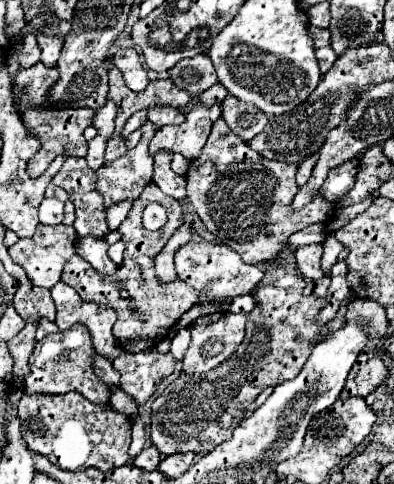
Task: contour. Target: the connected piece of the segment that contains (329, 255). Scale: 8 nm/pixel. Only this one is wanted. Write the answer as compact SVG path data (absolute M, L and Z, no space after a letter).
M328 234L328 236L324 238L322 246L324 246L324 254L322 254L322 270L328 274L330 268L336 264L338 254L344 250L344 246L336 240L334 234Z

